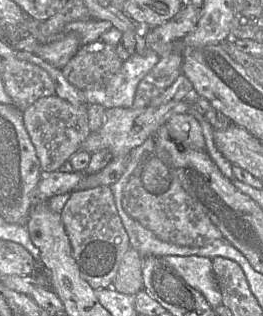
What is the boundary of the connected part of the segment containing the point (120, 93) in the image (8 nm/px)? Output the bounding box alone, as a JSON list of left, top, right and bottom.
[84,47,160,110]

